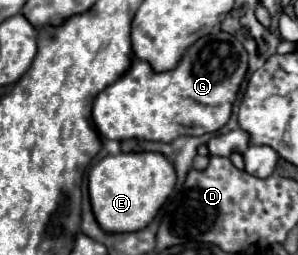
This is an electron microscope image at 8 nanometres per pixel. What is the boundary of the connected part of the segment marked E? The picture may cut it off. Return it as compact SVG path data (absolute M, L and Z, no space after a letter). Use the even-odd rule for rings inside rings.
M141 151L107 155L89 171L89 197L93 213L99 225L109 233L129 233L145 229L153 221L165 199L171 195L175 181L177 175L173 163L161 153Z

